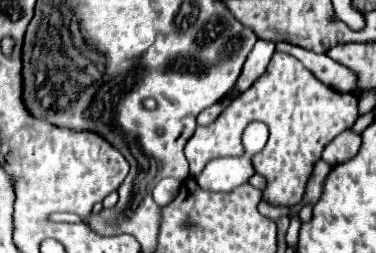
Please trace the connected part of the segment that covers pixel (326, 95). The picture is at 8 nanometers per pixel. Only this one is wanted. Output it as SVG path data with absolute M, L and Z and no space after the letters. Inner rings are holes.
M274 52L266 72L248 90L244 90L242 94L232 98L230 104L222 110L222 114L210 126L198 126L196 128L196 132L192 134L192 138L188 140L188 144L184 148L186 160L190 164L190 178L196 180L200 176L200 172L204 170L204 166L214 158L242 156L244 154L242 132L250 122L260 120L270 130L270 138L268 138L268 144L264 146L264 150L258 152L256 156L252 156L254 170L260 176L266 178L266 188L262 190L262 202L268 202L272 206L294 206L294 204L300 202L300 198L304 194L306 178L310 176L312 166L320 158L324 146L334 136L338 136L340 132L352 128L356 118L358 118L358 98L356 98L356 94L342 94L342 92L326 88L326 84L322 84L318 78L314 78L314 74L310 74L296 58L292 58L290 54Z

